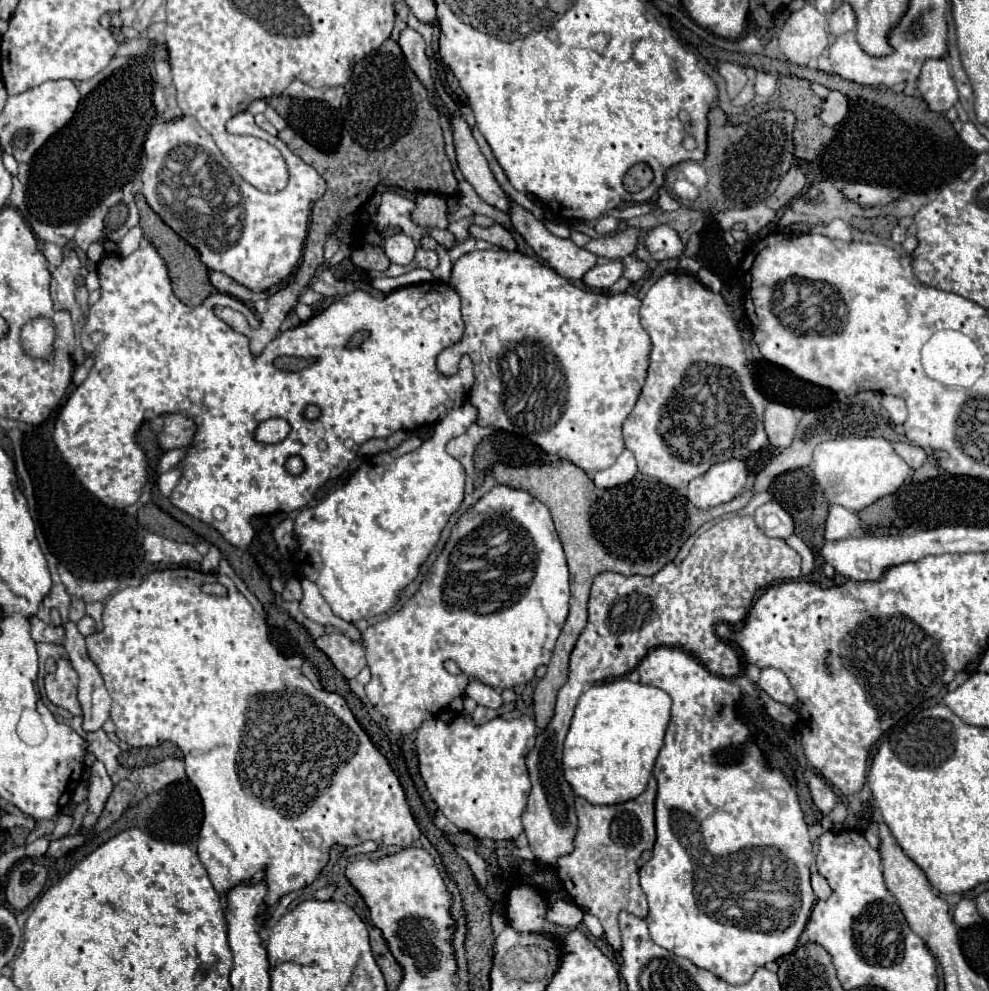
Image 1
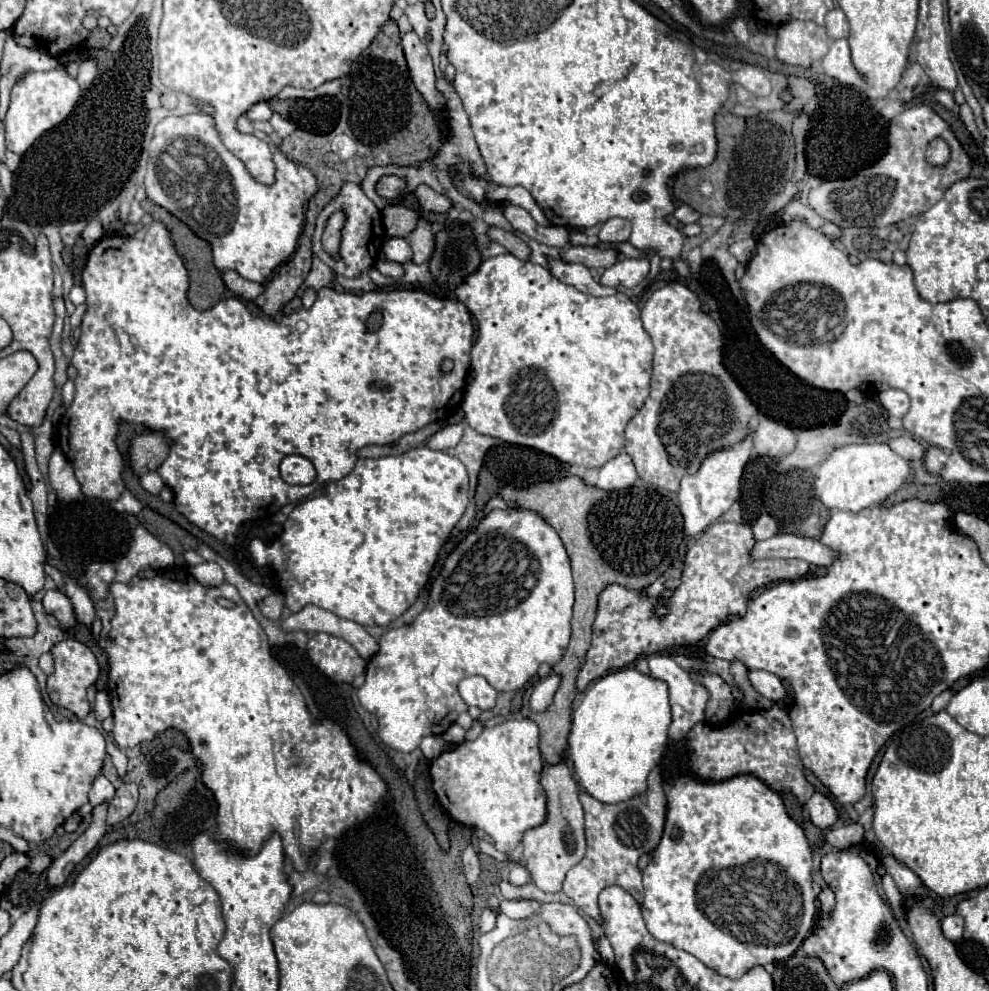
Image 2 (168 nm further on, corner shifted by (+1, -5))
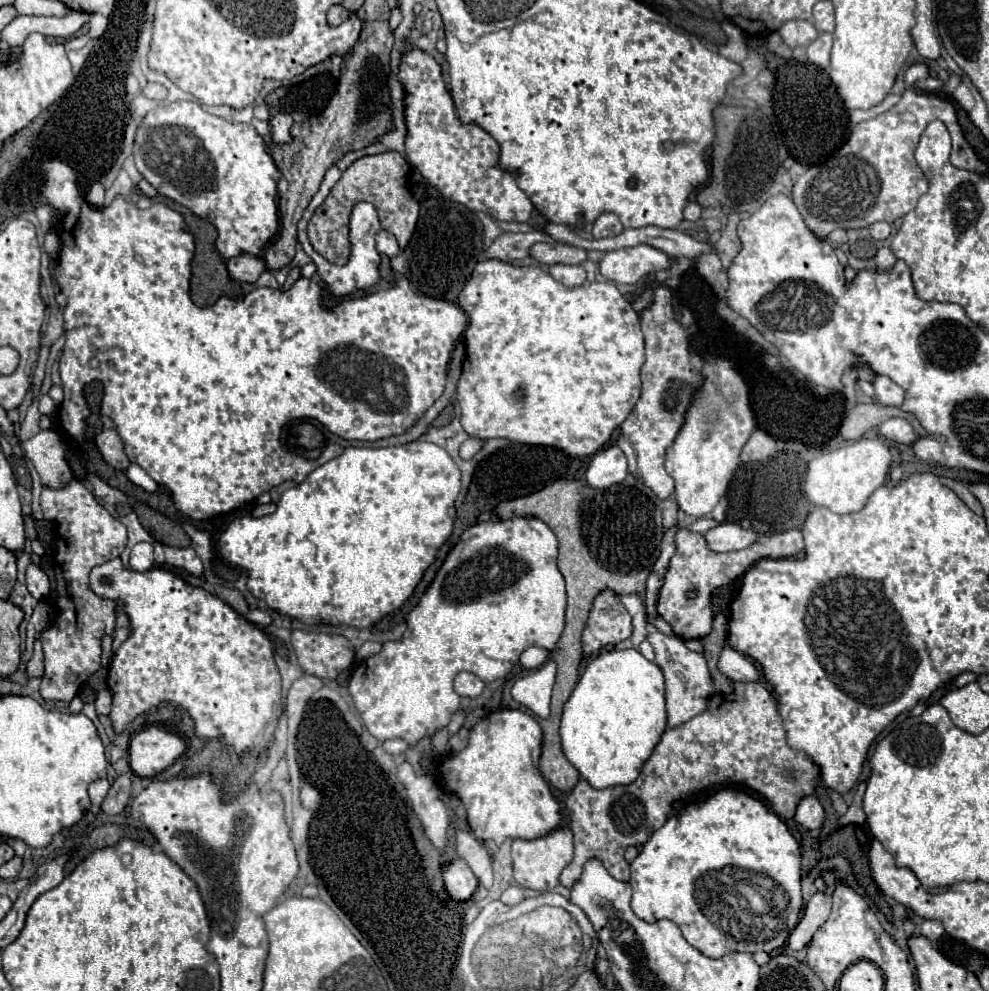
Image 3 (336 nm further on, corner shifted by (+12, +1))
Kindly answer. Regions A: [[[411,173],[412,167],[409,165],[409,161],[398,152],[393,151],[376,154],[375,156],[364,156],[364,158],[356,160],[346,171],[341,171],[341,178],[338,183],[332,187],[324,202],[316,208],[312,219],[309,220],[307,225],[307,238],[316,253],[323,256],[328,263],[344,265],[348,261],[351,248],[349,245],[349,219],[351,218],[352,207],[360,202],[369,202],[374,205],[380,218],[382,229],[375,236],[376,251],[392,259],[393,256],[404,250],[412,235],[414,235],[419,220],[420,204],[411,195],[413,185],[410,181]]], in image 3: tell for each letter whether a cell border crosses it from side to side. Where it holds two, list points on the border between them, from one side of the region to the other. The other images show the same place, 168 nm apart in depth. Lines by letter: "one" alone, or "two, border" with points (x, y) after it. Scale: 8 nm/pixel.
A: two, border (382, 229), (387, 230), (395, 237), (401, 249)

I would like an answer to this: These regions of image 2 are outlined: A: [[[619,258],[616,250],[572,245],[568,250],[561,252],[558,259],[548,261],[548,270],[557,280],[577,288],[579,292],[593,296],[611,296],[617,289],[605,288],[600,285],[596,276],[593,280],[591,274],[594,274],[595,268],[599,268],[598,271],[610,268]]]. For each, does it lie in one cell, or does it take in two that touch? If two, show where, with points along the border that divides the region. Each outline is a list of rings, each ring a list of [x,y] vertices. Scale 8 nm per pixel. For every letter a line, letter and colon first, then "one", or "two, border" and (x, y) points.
A: two, border (558, 259), (583, 263), (593, 270)

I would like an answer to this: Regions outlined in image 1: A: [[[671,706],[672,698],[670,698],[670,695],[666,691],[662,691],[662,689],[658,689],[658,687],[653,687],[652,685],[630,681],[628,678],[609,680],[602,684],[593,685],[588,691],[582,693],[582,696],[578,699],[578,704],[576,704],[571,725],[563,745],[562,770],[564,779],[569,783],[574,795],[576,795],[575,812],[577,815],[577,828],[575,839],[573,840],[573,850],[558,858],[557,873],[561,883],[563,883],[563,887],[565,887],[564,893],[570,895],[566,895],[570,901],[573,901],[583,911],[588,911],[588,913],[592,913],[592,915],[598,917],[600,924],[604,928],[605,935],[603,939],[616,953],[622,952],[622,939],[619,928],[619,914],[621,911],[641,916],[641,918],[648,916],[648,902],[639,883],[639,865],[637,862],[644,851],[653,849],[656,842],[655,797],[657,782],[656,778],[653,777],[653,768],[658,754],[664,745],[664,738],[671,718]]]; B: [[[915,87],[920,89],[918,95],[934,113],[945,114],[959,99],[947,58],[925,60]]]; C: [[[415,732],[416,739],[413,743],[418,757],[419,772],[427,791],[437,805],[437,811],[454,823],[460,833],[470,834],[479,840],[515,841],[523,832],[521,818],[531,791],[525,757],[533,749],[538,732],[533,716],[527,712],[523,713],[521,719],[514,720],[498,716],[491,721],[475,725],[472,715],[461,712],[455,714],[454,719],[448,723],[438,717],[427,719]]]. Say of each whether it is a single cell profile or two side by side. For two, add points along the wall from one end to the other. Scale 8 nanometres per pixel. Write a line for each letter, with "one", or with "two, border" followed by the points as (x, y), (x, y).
A: two, border (652, 775), (640, 794), (623, 802), (599, 805), (579, 796), (576, 798)
B: one
C: one

